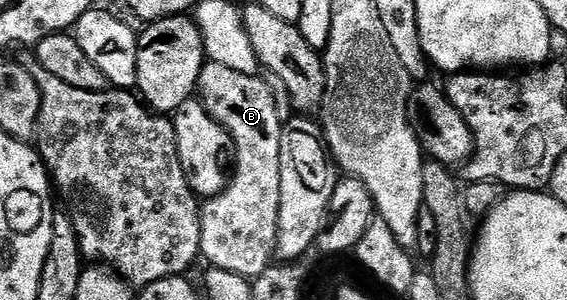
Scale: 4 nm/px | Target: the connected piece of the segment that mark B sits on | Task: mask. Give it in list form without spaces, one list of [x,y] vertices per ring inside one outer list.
[[[206,62],[197,82],[196,94],[213,120],[229,134],[235,162],[231,167],[231,178],[223,193],[213,199],[204,200],[201,207],[201,255],[209,267],[228,269],[239,273],[247,280],[254,280],[274,262],[279,229],[279,145],[281,144],[281,123],[276,113],[274,92],[265,88],[257,75],[235,73],[227,65]]]

